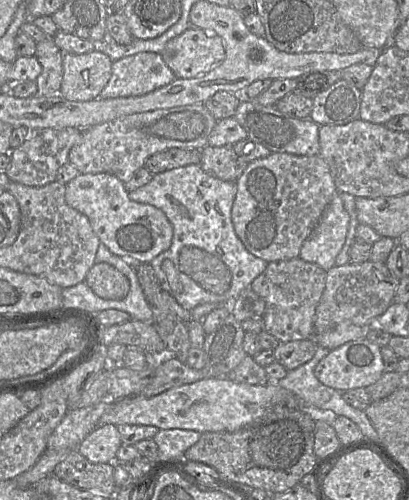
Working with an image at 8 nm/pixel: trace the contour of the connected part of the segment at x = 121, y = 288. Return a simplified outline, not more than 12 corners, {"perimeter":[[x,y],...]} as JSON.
{"perimeter":[[99,262],[84,282],[100,298],[122,300],[129,279]]}

